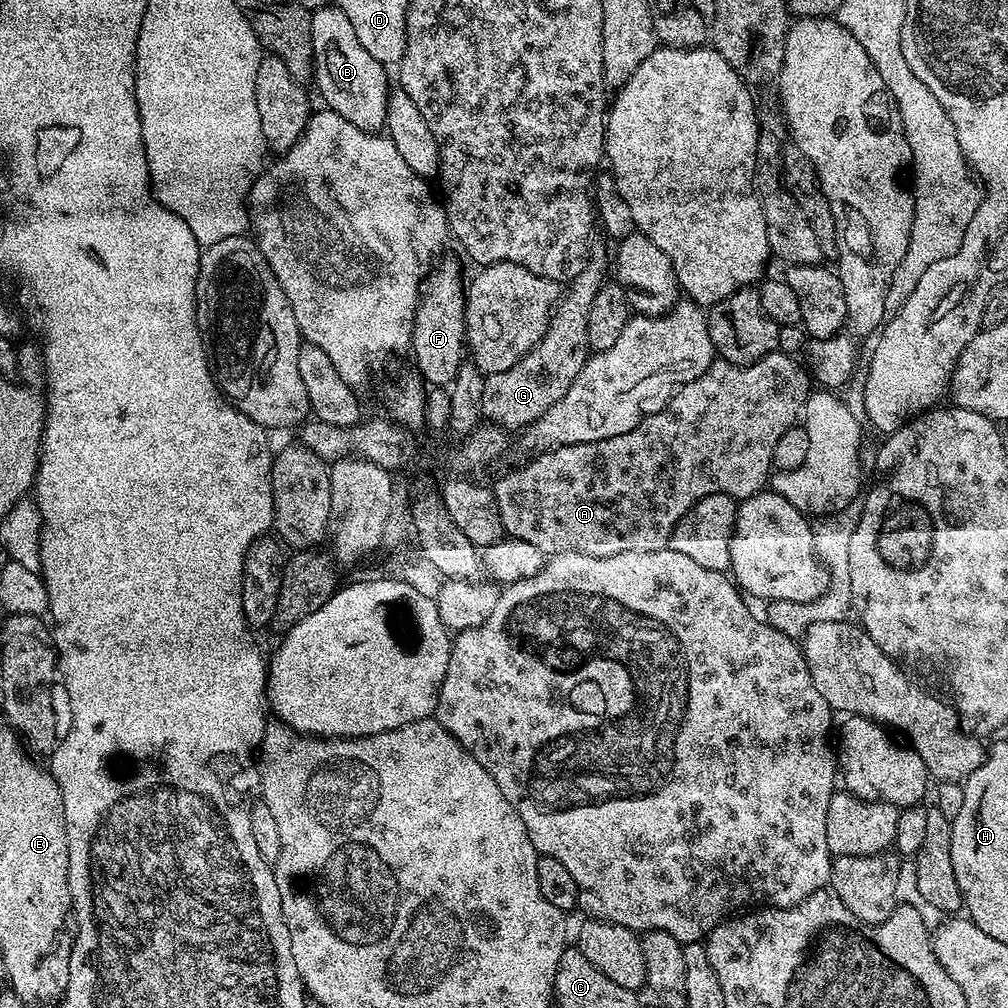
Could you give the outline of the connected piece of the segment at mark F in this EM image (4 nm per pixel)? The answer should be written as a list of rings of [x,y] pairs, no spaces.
[[[442,260],[428,273],[422,285],[423,295],[416,308],[416,326],[412,331],[410,349],[411,355],[416,355],[416,364],[421,372],[419,375],[432,386],[451,385],[453,378],[458,374],[458,366],[466,356],[464,330],[466,280],[460,277],[458,261]]]

